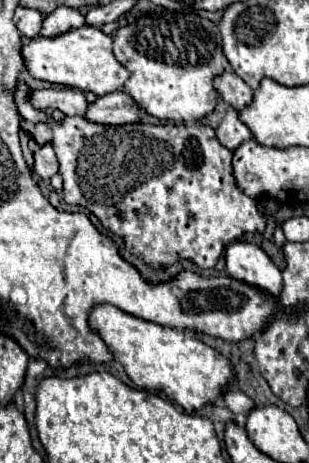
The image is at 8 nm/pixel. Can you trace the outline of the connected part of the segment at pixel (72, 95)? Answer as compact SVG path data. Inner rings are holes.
M48 88L48 90L34 90L34 98L32 98L34 106L38 106L40 110L46 108L54 108L64 112L66 116L74 116L80 114L84 116L90 102L86 100L82 90L74 90L74 88Z

